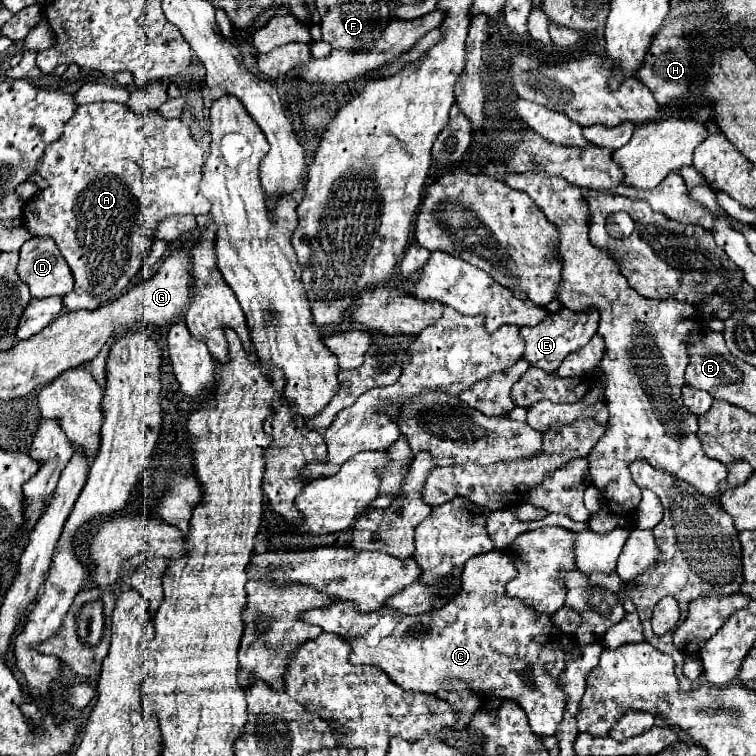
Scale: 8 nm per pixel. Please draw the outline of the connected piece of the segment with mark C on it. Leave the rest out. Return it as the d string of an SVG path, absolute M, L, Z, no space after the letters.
M493 549L485 555L477 555L465 563L461 575L461 591L441 609L433 609L423 615L401 615L401 611L391 611L391 607L381 607L381 611L361 613L353 603L333 603L323 609L311 609L301 615L307 623L319 625L327 633L337 633L347 639L353 647L351 663L355 665L375 665L381 667L393 683L405 691L423 691L433 693L437 687L449 687L453 679L459 679L469 685L479 697L485 699L513 699L529 717L529 725L535 735L547 737L555 735L563 711L565 711L565 693L557 687L557 675L565 671L567 653L573 649L577 655L579 643L575 637L563 633L553 625L551 615L541 615L539 611L529 611L521 599L511 599L505 595L509 579L517 577L517 569L509 555Z

